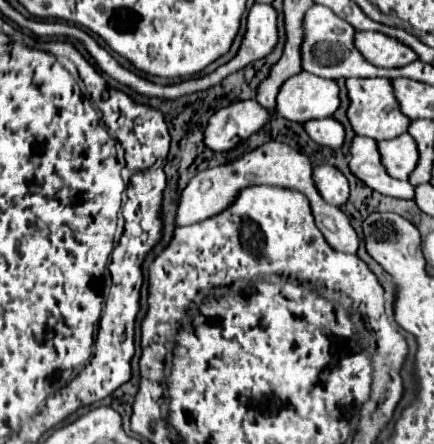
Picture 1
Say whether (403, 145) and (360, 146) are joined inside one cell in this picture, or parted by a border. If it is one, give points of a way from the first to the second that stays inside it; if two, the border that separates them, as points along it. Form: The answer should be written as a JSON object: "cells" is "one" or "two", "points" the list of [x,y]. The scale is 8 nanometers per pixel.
{"cells":"two","points":[[377,142],[381,163],[385,166],[387,173],[395,179],[409,180]]}

